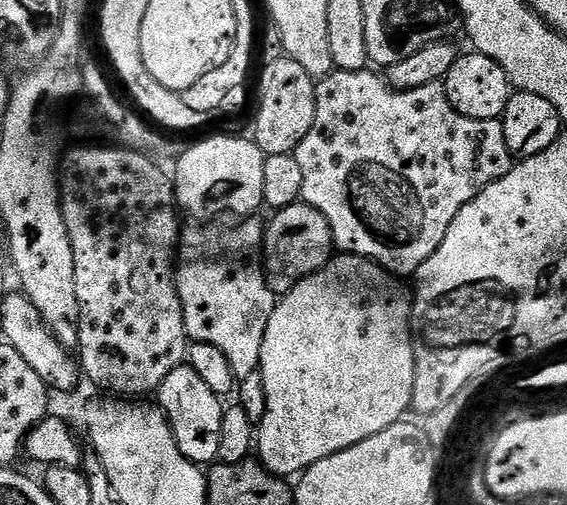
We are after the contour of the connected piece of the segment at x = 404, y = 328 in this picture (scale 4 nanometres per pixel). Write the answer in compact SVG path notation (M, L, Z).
M338 254L318 272L313 272L307 280L302 280L291 292L285 293L275 303L272 318L268 318L268 330L264 330L264 346L260 350L260 371L266 395L266 413L262 423L256 428L256 456L261 464L274 476L294 478L306 471L320 458L328 458L340 450L348 450L364 438L372 438L372 434L380 434L380 430L388 430L388 426L399 423L402 416L412 408L412 390L414 389L414 338L410 330L410 314L412 300L401 288L399 281L391 276L377 263L366 260L362 256Z

